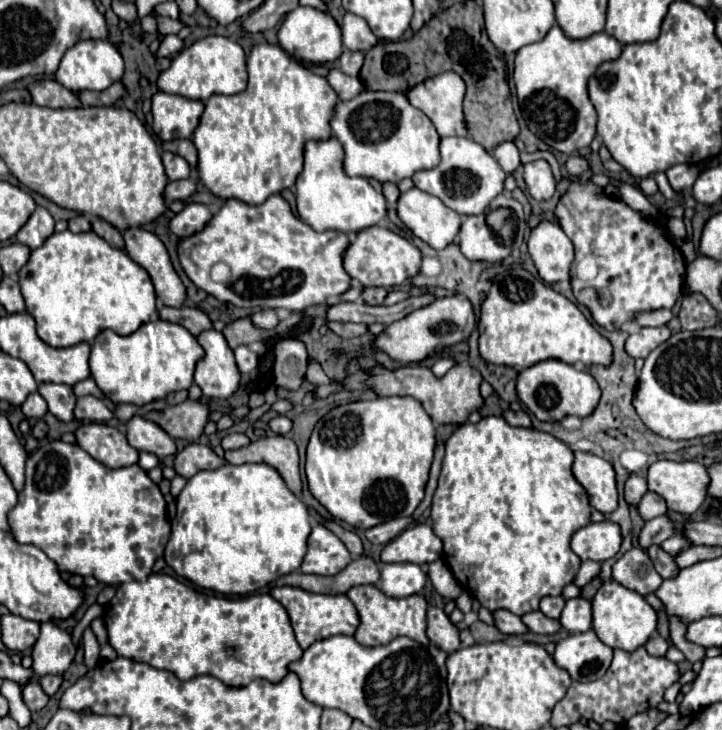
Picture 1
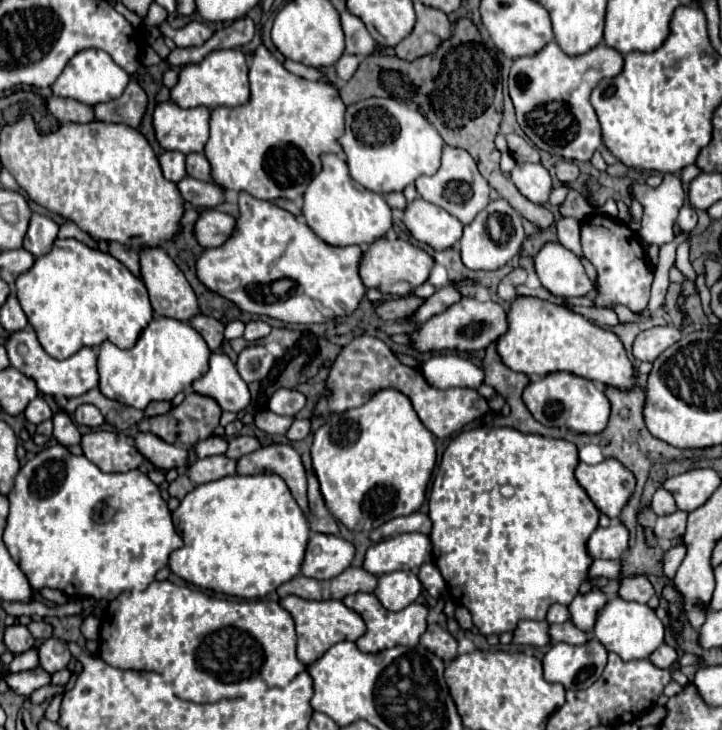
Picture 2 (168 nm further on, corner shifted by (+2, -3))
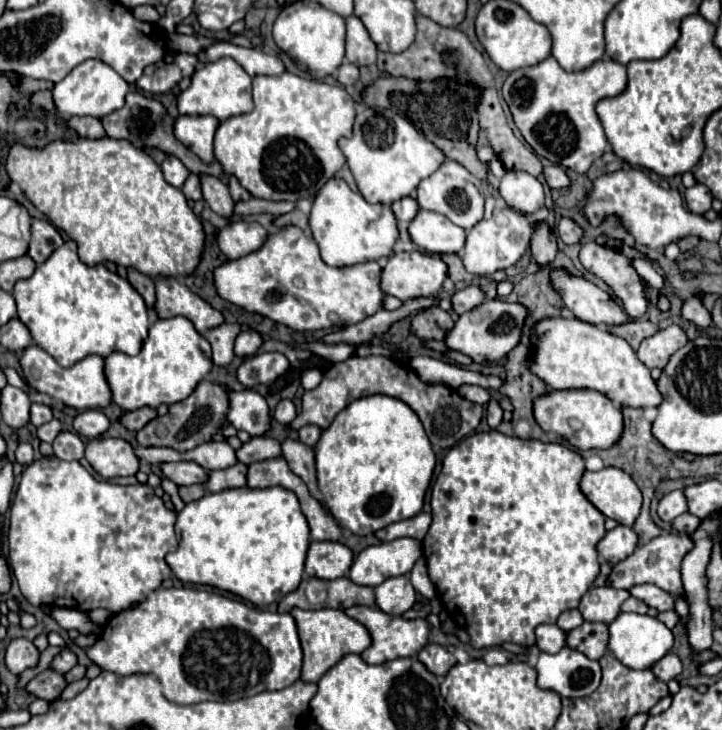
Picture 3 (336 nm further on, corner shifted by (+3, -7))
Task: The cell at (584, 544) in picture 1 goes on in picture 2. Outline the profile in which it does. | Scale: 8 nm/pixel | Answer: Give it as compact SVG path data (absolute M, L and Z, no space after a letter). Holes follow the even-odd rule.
M622 523L610 527L598 527L588 539L588 555L592 559L616 561L628 547L628 529Z

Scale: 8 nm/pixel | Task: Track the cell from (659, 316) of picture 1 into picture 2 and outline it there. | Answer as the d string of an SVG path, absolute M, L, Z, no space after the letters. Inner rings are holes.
M572 307L576 313L584 315L586 319L596 321L598 325L606 325L606 327L614 327L618 325L618 315L612 309L600 309L600 307Z

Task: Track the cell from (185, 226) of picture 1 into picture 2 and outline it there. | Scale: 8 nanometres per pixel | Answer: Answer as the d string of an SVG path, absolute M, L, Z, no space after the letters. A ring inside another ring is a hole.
M204 209L194 225L194 237L202 247L218 247L232 233L234 217L216 209Z

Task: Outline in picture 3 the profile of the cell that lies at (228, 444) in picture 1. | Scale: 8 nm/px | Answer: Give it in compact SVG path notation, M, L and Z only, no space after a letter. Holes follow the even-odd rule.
M253 437L237 451L237 459L245 465L265 459L275 459L275 457L281 457L281 445L271 437Z

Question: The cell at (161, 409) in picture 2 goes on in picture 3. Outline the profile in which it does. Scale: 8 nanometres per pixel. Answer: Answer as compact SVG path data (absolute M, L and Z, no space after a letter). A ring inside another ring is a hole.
M141 407L137 411L123 411L119 417L119 423L123 427L127 427L129 431L139 431L141 427L145 427L145 423L149 423L151 419L155 419L157 413L151 407Z

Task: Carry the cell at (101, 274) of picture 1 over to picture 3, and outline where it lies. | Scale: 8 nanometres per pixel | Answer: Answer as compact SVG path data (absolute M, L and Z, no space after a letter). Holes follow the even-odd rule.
M67 241L63 247L53 251L53 255L35 269L29 279L15 283L13 297L17 301L17 317L29 329L35 345L45 349L61 367L73 367L73 363L85 359L87 355L107 357L113 351L127 355L137 355L147 337L149 309L143 297L131 287L131 283L107 267L87 267L77 257L77 245Z

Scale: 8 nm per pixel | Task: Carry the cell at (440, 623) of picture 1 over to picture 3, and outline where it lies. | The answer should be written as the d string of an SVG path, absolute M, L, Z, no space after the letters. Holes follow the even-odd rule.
M425 645L421 651L419 651L419 661L437 677L445 677L449 673L449 669L457 663L457 659L447 651L443 649L441 645Z

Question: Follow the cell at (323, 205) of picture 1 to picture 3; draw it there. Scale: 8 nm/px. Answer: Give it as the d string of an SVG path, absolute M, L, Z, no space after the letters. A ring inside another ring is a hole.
M329 179L313 201L313 209L309 215L309 227L315 243L321 249L321 257L331 267L351 267L367 261L377 261L381 257L389 257L393 253L393 245L399 237L397 221L389 205L369 205L361 193L353 193L343 179Z

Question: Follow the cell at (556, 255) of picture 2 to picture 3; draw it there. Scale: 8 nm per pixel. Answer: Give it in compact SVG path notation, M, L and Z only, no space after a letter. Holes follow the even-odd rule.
M557 269L557 271L551 271L551 281L553 281L553 287L563 295L563 301L565 301L565 307L581 321L585 323L591 323L591 325L605 325L605 327L611 327L611 325L623 325L629 319L629 315L621 309L621 305L609 295L605 293L603 289L599 289L597 285L593 285L591 281L587 279L581 279L581 277L571 277L567 275L563 269Z

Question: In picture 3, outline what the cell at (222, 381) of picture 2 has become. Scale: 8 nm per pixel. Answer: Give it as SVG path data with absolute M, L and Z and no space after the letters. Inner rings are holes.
M245 389L229 393L229 423L237 431L247 431L251 437L261 437L271 429L271 413L263 395Z

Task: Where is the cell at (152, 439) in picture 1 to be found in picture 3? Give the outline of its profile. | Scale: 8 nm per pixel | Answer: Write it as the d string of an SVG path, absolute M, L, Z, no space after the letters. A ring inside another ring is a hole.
M179 461L179 463L163 463L161 465L165 477L169 477L175 485L205 485L209 471L193 461Z

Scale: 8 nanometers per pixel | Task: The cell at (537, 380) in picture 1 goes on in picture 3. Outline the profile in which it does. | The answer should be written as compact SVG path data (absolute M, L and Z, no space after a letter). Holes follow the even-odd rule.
M573 389L573 391L553 391L535 399L535 419L543 431L555 431L565 437L577 449L609 449L623 431L621 409L613 405L599 391L591 389Z

